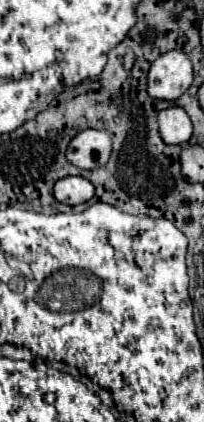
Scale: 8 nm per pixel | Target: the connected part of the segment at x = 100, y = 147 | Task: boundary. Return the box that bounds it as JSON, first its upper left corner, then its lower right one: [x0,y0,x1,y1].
[67,131,111,169]

